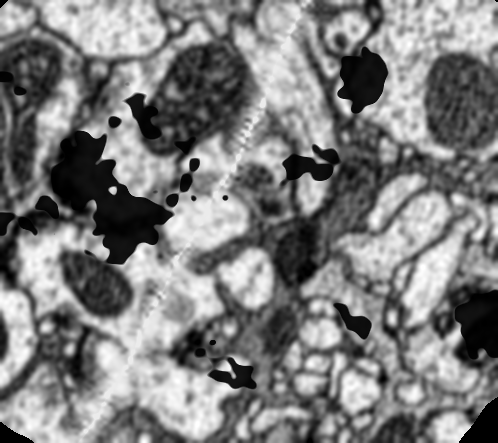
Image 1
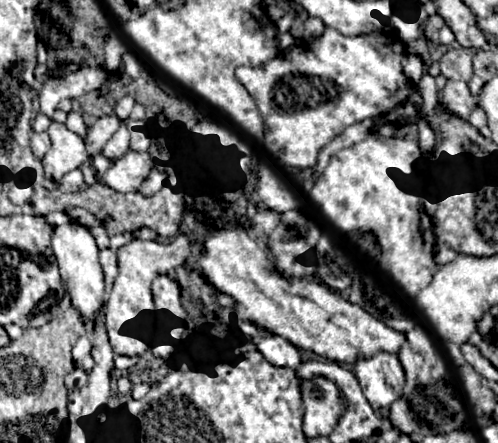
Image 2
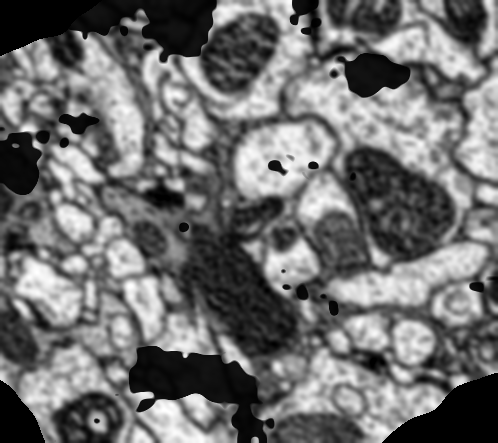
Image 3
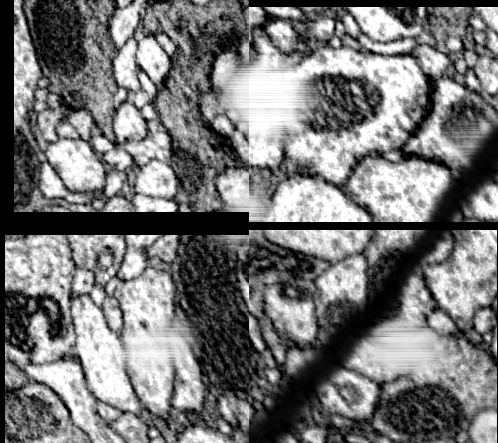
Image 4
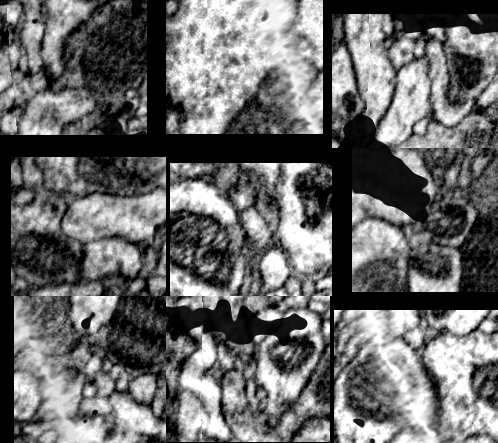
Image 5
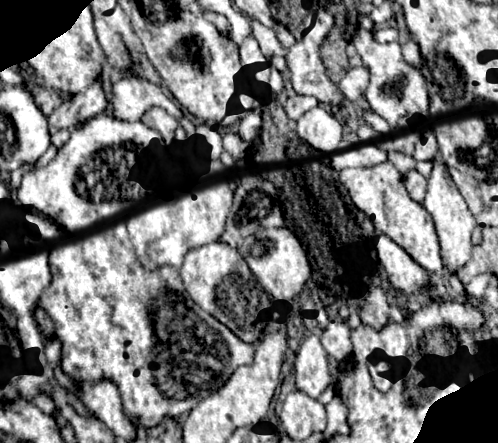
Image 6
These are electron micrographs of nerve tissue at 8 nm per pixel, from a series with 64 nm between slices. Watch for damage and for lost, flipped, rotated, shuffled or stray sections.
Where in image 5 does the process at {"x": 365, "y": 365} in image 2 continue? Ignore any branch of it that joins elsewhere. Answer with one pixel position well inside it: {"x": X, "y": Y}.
{"x": 115, "y": 257}

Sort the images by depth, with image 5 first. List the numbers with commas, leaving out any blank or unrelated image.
5, 6, 3, 4, 1, 2

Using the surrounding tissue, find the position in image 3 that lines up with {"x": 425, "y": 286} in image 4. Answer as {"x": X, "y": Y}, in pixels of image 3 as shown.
{"x": 453, "y": 169}

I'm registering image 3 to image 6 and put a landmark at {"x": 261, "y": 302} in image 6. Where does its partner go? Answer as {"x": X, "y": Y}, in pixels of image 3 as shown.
{"x": 332, "y": 263}

